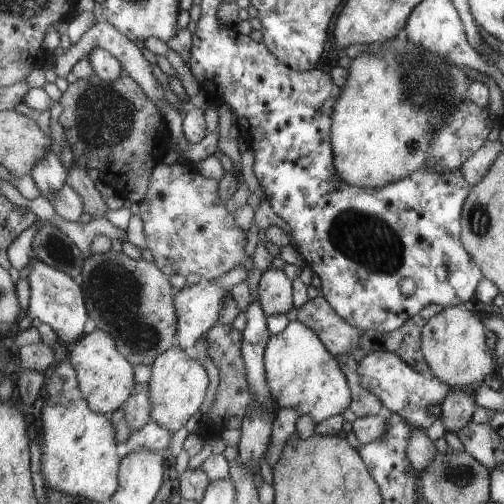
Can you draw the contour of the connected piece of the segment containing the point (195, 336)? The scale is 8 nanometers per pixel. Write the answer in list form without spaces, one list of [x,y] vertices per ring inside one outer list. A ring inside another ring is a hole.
[[[203,279],[180,290],[176,296],[177,334],[173,345],[182,350],[198,346],[206,333],[217,325],[217,320],[224,310],[224,296],[228,290]]]

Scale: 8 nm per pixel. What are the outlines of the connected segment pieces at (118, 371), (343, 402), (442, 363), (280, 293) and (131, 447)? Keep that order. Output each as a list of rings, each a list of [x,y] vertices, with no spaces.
[[[95,329],[92,333],[86,333],[69,352],[66,360],[75,370],[81,393],[88,405],[98,414],[110,416],[115,410],[122,408],[136,388],[134,364],[118,350],[113,335],[105,330]]]
[[[290,321],[283,332],[269,337],[263,365],[268,390],[278,409],[296,410],[299,417],[308,416],[314,424],[320,424],[330,416],[346,414],[353,404],[353,389],[338,357],[302,322]]]
[[[473,304],[444,308],[428,319],[422,329],[421,351],[430,373],[450,387],[477,385],[493,376],[494,364],[486,345],[485,323],[478,318],[477,307]]]
[[[268,267],[261,276],[257,302],[264,314],[268,316],[286,316],[294,307],[293,282],[282,269]]]
[[[150,420],[146,426],[132,431],[126,442],[117,445],[117,453],[121,458],[126,458],[138,450],[159,450],[162,452],[170,445],[172,437],[173,434],[170,430],[166,432],[160,424]]]

